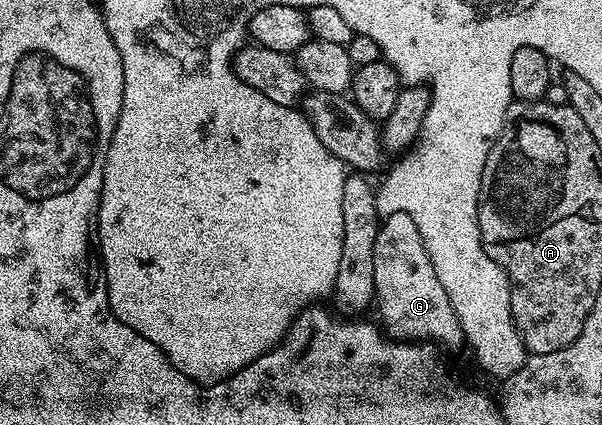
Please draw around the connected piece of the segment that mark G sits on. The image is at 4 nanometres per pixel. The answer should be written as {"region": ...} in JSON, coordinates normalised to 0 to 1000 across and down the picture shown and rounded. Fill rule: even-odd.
{"region":[[[661,499],[635,511],[626,579],[620,579],[620,664],[621,713],[626,725],[630,715],[628,751],[648,798],[721,805],[729,814],[769,800],[769,776],[759,758],[752,711],[746,692],[739,692],[739,673],[733,673],[726,635],[719,635],[719,616],[713,616],[699,551],[693,532],[686,532],[686,513],[679,513],[679,504]]]}

